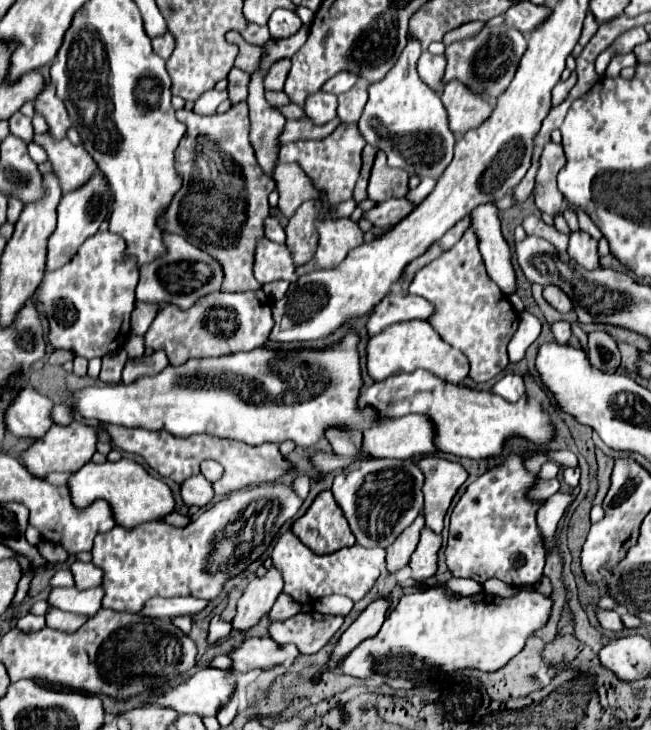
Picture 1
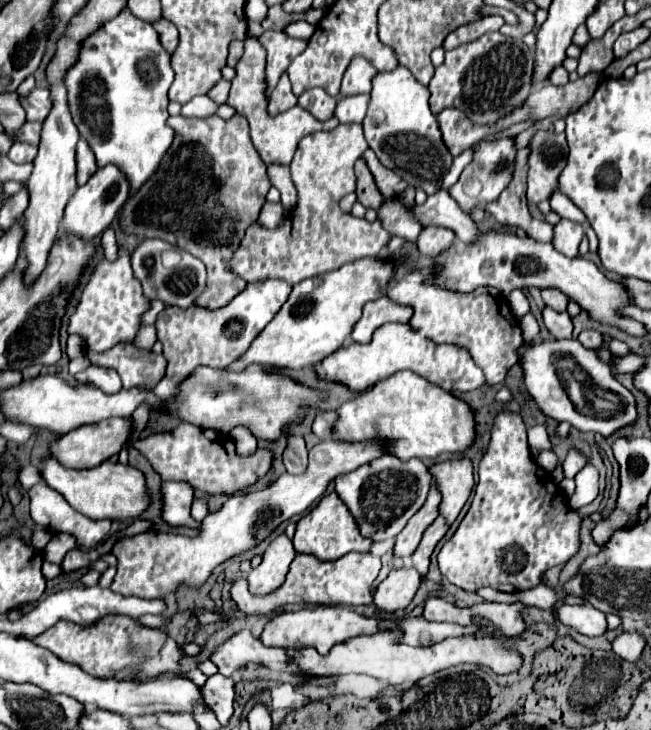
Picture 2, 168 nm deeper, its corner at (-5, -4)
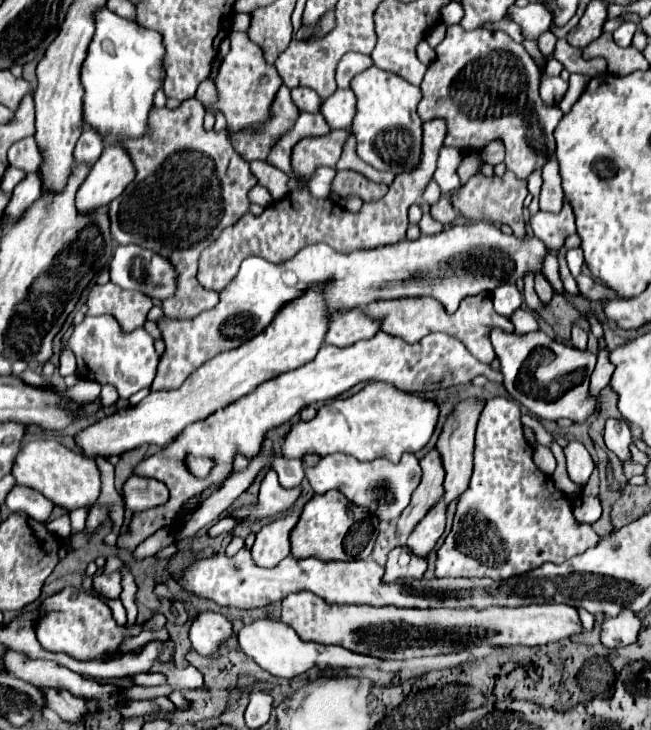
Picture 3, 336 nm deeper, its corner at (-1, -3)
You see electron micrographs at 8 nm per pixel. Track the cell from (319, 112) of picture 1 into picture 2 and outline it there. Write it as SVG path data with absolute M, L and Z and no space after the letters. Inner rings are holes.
M312 88L312 90L304 92L302 96L298 96L298 106L312 112L318 120L328 120L334 116L336 98L328 96L322 88Z

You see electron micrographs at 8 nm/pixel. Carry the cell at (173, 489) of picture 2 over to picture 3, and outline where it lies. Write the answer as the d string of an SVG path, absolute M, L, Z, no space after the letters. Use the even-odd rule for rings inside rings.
M134 475L124 485L124 497L126 497L126 507L138 513L138 511L146 511L146 509L164 505L170 497L170 491L158 479Z

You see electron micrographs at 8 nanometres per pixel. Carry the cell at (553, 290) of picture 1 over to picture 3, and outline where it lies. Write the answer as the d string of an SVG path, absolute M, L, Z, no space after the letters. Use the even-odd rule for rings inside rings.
M542 273L536 275L536 293L542 299L542 303L550 303L552 297L554 297L554 289L552 289L552 285L546 281L546 277Z

